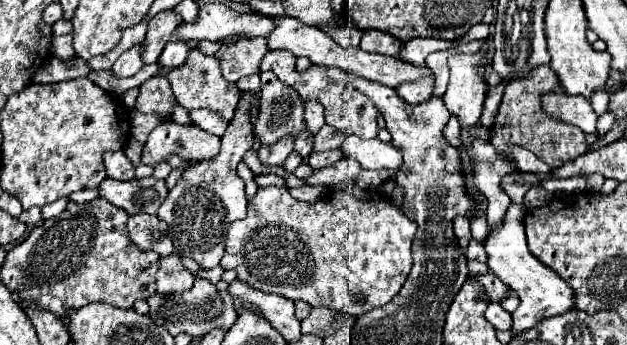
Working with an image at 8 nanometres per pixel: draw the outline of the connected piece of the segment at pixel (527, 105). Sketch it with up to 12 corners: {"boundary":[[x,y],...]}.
{"boundary":[[550,67],[504,87],[490,141],[520,145],[554,169],[588,151],[586,135],[544,111]]}

